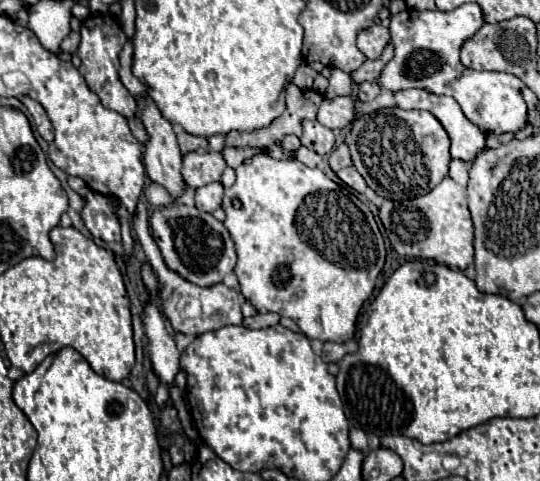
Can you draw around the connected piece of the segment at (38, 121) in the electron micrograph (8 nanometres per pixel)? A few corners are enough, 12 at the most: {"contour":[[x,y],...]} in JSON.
{"contour":[[22,96],[20,102],[32,114],[40,134],[48,144],[54,142],[54,130],[40,102]]}

